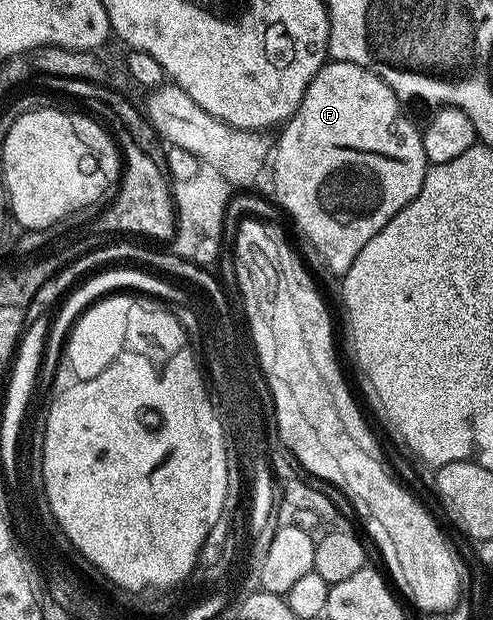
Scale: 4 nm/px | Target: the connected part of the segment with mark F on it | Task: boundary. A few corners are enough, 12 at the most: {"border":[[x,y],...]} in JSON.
{"border":[[328,61],[274,143],[276,199],[346,274],[422,189],[422,131]]}

